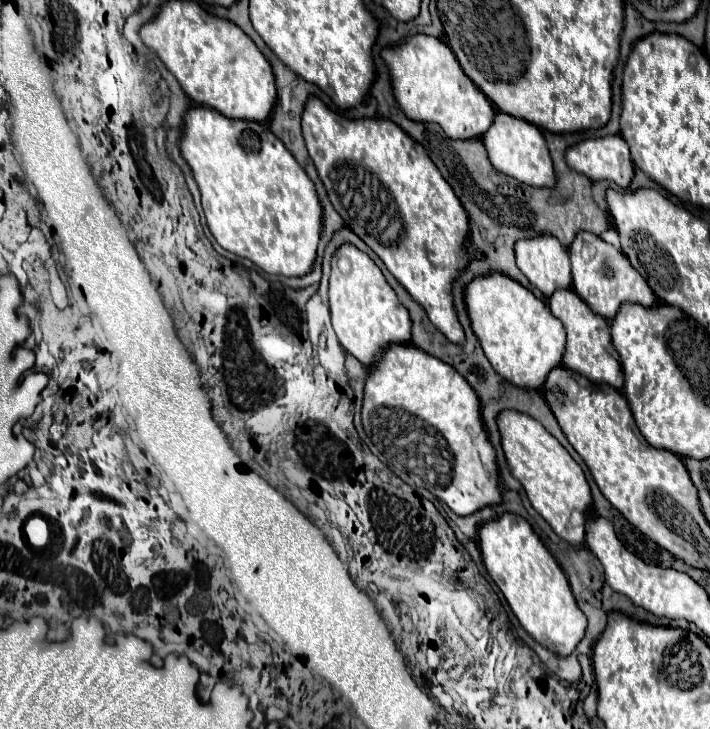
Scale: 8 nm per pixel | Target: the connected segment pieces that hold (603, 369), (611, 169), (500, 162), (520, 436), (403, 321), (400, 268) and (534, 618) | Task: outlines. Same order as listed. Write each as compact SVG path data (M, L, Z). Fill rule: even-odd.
M557 290L549 298L549 310L555 318L563 322L567 330L567 348L565 348L563 364L573 372L581 372L585 378L597 384L609 384L619 390L623 386L623 370L619 366L617 356L609 352L613 350L609 336L609 322L603 316L595 314L573 290Z
M619 134L583 140L581 144L567 148L565 160L567 160L569 168L573 168L579 174L585 174L589 180L611 180L619 186L629 186L629 182L633 178L633 162L631 162L629 146L625 144L625 140Z
M497 112L491 128L481 136L481 140L487 148L487 156L491 164L505 176L511 176L529 186L541 186L541 188L555 186L555 172L553 172L551 156L549 156L545 138L537 126L529 124L527 120L513 118L505 112Z
M503 410L497 416L497 426L499 426L499 434L501 434L501 446L507 458L507 466L511 470L511 474L523 484L527 498L531 502L531 506L549 522L549 526L555 530L555 534L561 540L567 540L571 546L583 546L585 542L585 512L591 506L591 490L589 484L585 480L585 474L581 470L581 466L569 456L569 452L531 416L525 416L521 412L513 412L513 410Z
M349 242L341 244L331 260L329 306L333 330L341 346L365 366L371 366L373 360L389 344L405 344L411 340L409 312L397 300L381 268L365 252L361 252L357 246ZM341 262L347 262L347 266Z
M311 96L305 106L303 138L319 178L325 184L329 200L345 220L345 226L351 228L385 262L387 270L397 278L399 284L403 284L413 300L425 308L429 320L451 342L463 342L463 328L453 310L451 284L469 262L467 246L463 246L467 242L469 222L459 198L427 156L425 148L391 120L349 120L329 110L317 96Z
M503 514L479 528L477 544L489 576L507 598L527 634L547 650L569 656L581 642L587 620L571 594L563 570L537 538L529 522L517 514Z

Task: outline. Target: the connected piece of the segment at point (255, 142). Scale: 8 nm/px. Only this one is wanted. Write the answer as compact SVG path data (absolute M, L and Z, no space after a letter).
M193 106L189 108L189 112L185 114L183 120L183 134L179 140L179 152L183 156L183 160L189 164L191 172L195 174L195 182L199 186L201 192L201 202L203 202L203 212L207 218L207 226L211 230L211 234L215 236L217 244L241 258L251 260L253 264L257 264L261 270L265 270L267 274L281 274L281 276L305 276L313 262L315 262L315 252L317 252L317 244L319 244L319 236L321 236L321 204L315 192L313 182L309 180L309 176L305 174L305 170L297 164L297 160L289 154L289 150L283 146L283 142L273 136L273 132L265 130L265 126L261 122L251 122L251 120L233 120L223 116L221 112L217 112L215 108L205 108L205 106Z

